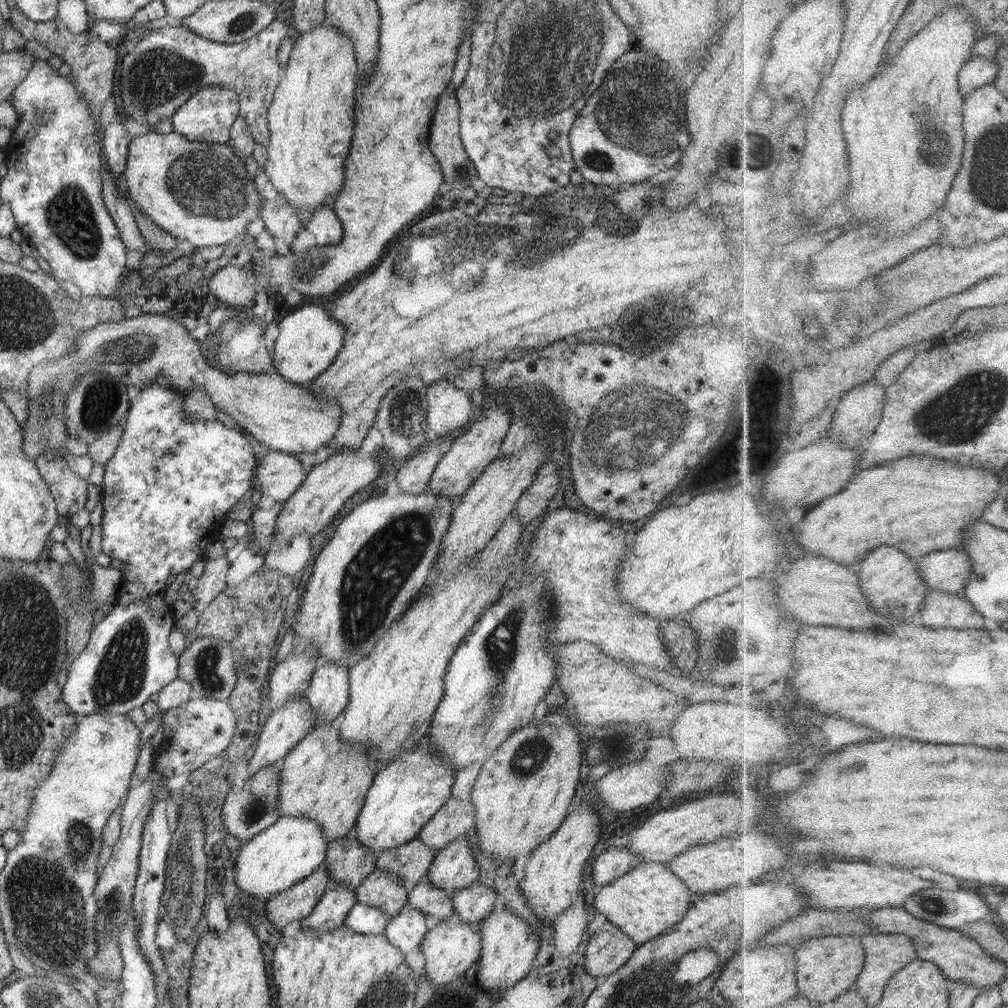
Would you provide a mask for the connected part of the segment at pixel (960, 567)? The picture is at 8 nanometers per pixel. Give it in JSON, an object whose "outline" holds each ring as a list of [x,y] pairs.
{"outline":[[[964,548],[932,552],[918,560],[921,576],[933,590],[966,592],[973,576],[972,555]]]}

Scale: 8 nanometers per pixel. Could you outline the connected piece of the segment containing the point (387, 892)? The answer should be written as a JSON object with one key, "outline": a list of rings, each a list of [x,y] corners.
{"outline":[[[376,868],[355,888],[354,893],[358,903],[378,907],[386,917],[392,918],[406,905],[409,892],[400,877]]]}

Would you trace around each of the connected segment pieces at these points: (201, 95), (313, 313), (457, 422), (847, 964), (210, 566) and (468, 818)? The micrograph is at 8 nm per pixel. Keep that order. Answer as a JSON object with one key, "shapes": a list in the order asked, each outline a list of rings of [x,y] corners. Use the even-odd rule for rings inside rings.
{"shapes":[[[[208,85],[186,100],[186,103],[171,116],[174,131],[187,140],[204,143],[228,143],[230,130],[240,117],[240,97],[232,89],[222,85]]],[[[310,304],[290,313],[279,322],[279,335],[272,353],[276,371],[291,384],[312,383],[332,364],[344,344],[344,336],[346,327],[330,317],[330,312],[320,304]]],[[[438,380],[427,387],[426,403],[426,424],[438,439],[455,437],[470,420],[473,405],[470,392],[448,380]]],[[[828,935],[808,940],[798,950],[800,990],[812,1004],[826,1004],[856,988],[867,963],[867,950],[860,935]]],[[[226,554],[216,559],[205,559],[204,574],[199,577],[198,586],[193,595],[196,602],[209,604],[226,587],[226,575],[230,568],[230,562]]],[[[451,797],[440,810],[428,820],[418,833],[424,845],[434,849],[435,856],[448,843],[463,835],[474,825],[476,809],[472,799],[454,799]]]]}

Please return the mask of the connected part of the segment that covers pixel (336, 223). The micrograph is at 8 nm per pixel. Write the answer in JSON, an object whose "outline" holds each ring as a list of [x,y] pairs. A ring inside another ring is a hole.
{"outline":[[[327,204],[308,215],[304,228],[316,237],[317,248],[339,244],[345,234],[338,215]]]}

